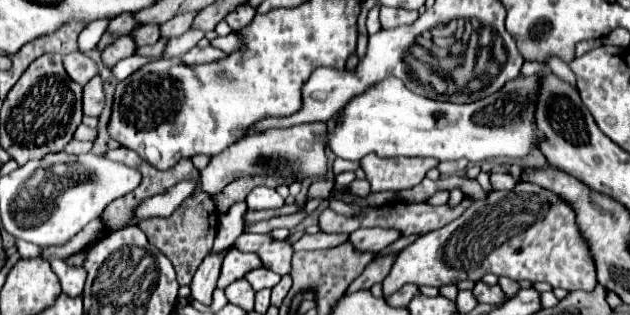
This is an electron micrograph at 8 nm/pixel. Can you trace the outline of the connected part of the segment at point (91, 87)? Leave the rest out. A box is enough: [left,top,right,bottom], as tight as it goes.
[83,76,103,116]

